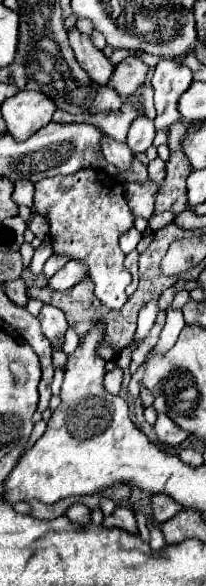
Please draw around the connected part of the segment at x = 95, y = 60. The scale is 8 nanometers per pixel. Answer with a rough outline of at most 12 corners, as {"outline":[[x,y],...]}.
{"outline":[[72,30],[70,46],[90,80],[108,86],[114,66],[88,36]]}

